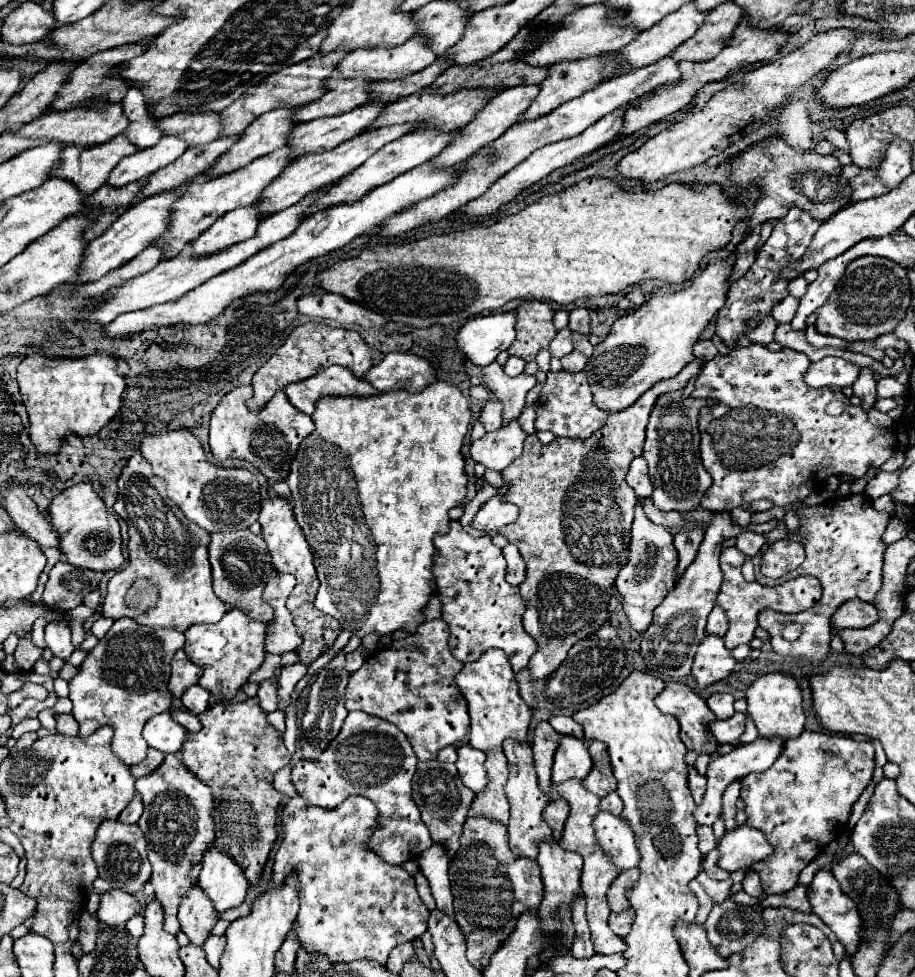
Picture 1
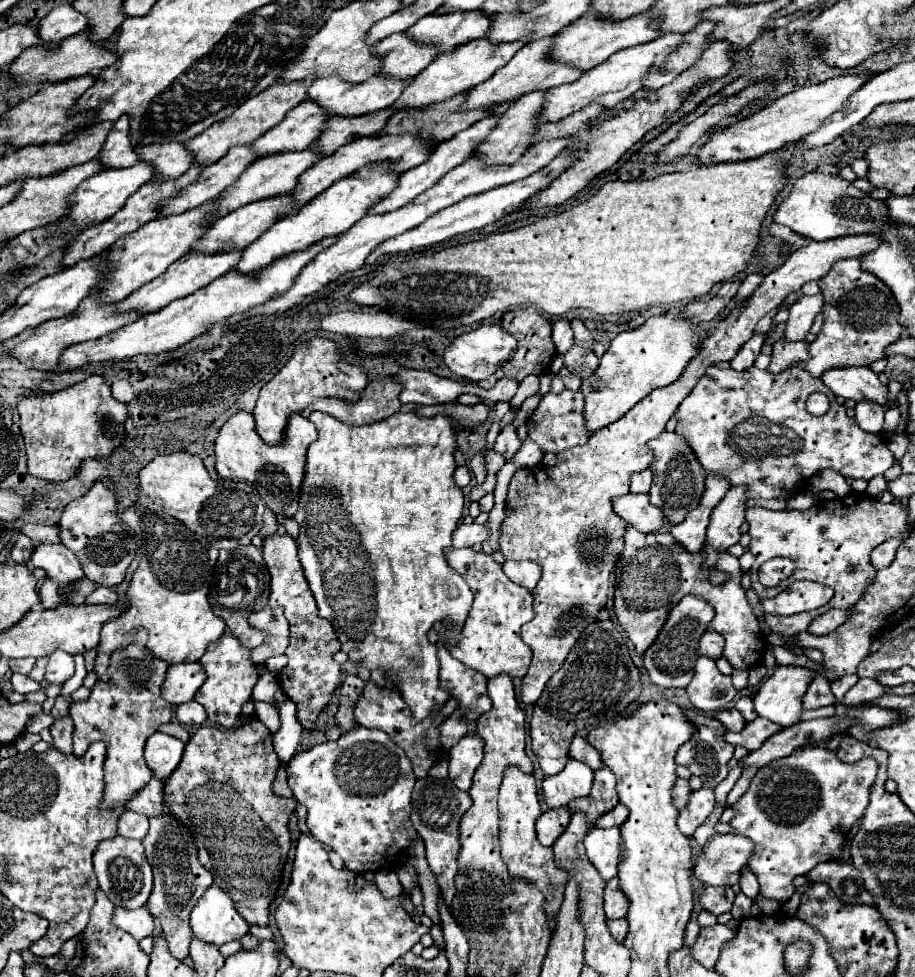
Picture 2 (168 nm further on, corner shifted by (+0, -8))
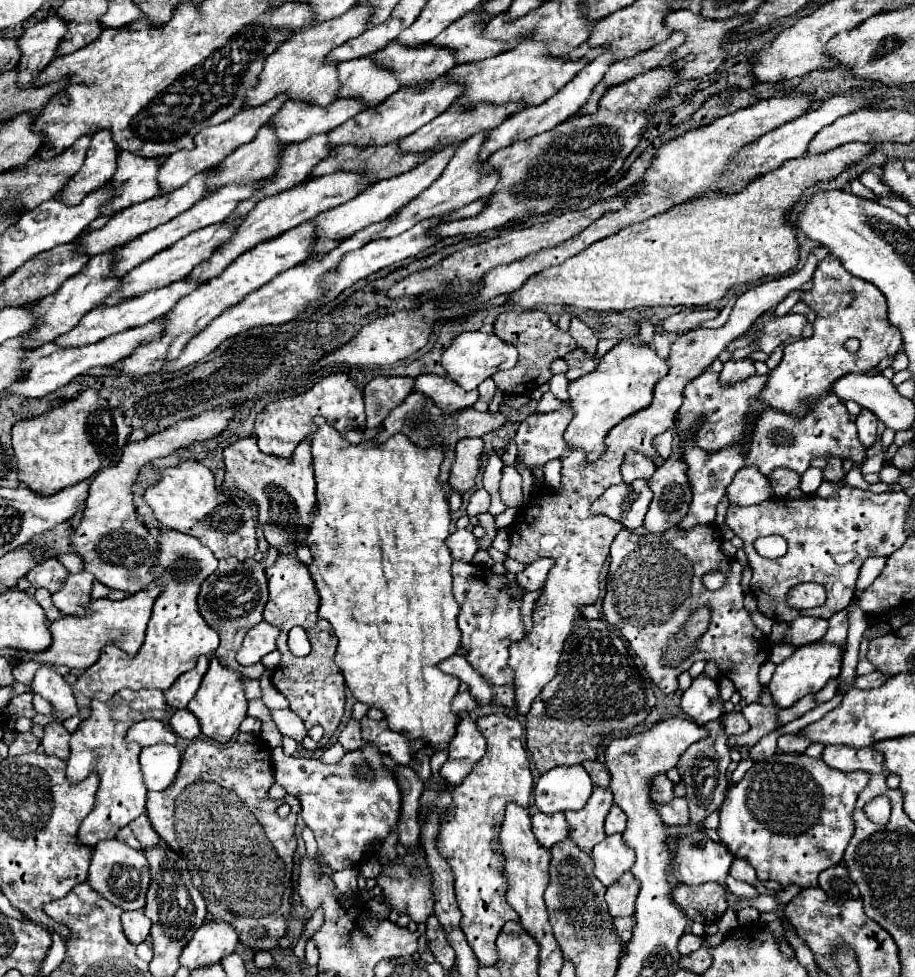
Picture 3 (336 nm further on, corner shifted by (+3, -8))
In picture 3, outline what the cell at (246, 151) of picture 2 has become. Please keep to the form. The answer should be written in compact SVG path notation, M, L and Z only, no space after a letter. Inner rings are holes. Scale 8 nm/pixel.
M200 173L200 175L194 175L184 187L180 187L164 197L152 197L148 201L136 203L136 205L120 211L118 215L110 217L110 223L106 223L106 227L102 227L102 231L90 231L90 235L86 235L86 239L82 239L82 247L86 247L86 251L90 251L90 257L94 257L94 255L100 255L102 251L110 251L110 247L126 245L128 241L140 237L142 233L146 233L162 223L168 223L176 215L188 211L196 201L200 201L206 195L204 185L206 185L206 173Z

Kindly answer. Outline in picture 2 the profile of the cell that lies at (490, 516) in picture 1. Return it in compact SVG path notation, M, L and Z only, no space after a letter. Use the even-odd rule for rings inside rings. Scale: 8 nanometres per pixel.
M461 523L453 533L453 547L473 547L477 543L487 541L489 535L491 535L491 531L487 525Z

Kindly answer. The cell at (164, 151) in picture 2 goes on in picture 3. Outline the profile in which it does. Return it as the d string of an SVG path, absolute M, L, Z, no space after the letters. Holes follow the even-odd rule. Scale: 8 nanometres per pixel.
M120 151L118 153L118 171L114 179L108 183L118 183L118 191L114 191L114 199L106 203L106 211L102 215L116 215L122 209L152 199L160 193L156 173L160 169L158 159L144 159L140 155Z

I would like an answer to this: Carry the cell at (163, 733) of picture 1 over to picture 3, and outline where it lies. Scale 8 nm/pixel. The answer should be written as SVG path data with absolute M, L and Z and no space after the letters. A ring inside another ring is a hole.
M158 743L142 749L140 767L148 791L164 791L176 779L180 767L180 751L174 745Z

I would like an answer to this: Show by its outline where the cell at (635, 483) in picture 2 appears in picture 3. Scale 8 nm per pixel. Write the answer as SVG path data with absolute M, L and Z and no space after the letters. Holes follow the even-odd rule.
M628 451L620 471L622 471L624 483L632 483L634 479L650 479L656 467L652 465L650 459L644 459L644 455L638 455L638 451Z

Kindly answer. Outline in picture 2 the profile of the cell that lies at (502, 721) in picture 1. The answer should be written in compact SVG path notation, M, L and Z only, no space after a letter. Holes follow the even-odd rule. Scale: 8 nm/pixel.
M497 675L487 681L487 691L493 701L493 709L483 713L477 719L475 733L483 739L485 743L485 757L481 765L475 771L473 777L473 787L471 787L471 799L473 805L467 809L467 813L461 819L459 831L461 831L461 851L459 851L459 871L465 871L465 867L477 867L487 873L499 875L507 881L509 873L505 867L505 861L501 859L501 849L499 849L499 811L497 811L497 791L501 785L503 769L507 765L517 765L525 773L533 773L533 763L525 753L525 713L521 711L515 691L513 691L513 681L509 675Z

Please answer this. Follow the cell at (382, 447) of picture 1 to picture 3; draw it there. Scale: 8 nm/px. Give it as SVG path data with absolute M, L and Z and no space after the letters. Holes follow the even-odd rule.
M314 419L314 421L316 421L318 431L312 435L312 467L314 467L314 479L316 479L318 513L314 515L314 521L310 525L308 539L306 539L306 545L314 557L314 561L308 569L310 569L310 575L316 583L316 589L322 599L318 615L332 625L332 629L338 637L336 665L340 667L352 695L368 707L382 709L384 719L392 731L410 735L412 741L424 739L428 745L434 747L434 751L448 751L448 743L456 735L456 725L458 725L458 717L452 713L450 701L458 693L460 681L454 679L452 675L446 675L444 671L440 671L438 663L442 659L448 659L450 655L456 655L456 651L460 649L460 631L456 625L456 615L460 611L460 605L456 603L456 599L452 595L452 575L450 575L452 557L444 543L446 537L450 535L450 509L448 509L448 501L444 497L444 489L438 483L438 473L440 473L440 465L444 461L444 453L440 447L420 449L420 447L412 445L408 441L408 437L402 433L390 437L382 445L374 445L372 441L352 445L352 443L346 443L346 439L340 437L338 431L332 429L324 419Z

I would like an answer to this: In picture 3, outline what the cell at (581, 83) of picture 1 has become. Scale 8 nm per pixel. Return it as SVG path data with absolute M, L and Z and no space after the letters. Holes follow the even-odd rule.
M480 133L480 135L474 135L472 139L466 139L454 153L454 157L450 159L450 163L446 165L446 169L442 171L442 175L438 177L438 181L434 181L422 195L418 195L416 199L412 199L406 207L402 207L398 211L398 215L394 215L394 219L388 223L388 227L384 227L372 241L376 239L388 239L388 237L396 237L404 231L408 231L410 227L414 227L416 223L424 221L424 219L430 219L430 217L440 217L440 215L446 215L458 207L464 207L466 203L472 203L474 199L484 199L488 197L494 187L496 187L496 181L498 181L498 175L494 173L480 173L482 169L482 163L478 163L478 151L482 147L482 141L484 141L486 133Z

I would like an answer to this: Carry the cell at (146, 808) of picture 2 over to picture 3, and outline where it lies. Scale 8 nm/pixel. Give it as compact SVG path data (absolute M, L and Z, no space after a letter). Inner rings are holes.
M144 813L144 815L140 815L134 823L130 823L130 829L132 829L134 837L140 841L142 849L146 849L146 847L152 847L152 845L158 845L158 843L160 843L158 835L156 835L156 833L154 833L154 829L150 827L150 821L148 821L146 813Z

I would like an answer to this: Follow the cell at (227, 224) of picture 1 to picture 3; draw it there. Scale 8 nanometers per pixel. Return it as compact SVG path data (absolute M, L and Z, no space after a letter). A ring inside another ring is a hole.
M182 279L182 281L176 281L168 287L162 287L162 289L154 289L154 291L148 291L146 295L142 297L132 297L132 299L126 299L122 301L120 305L114 305L114 307L94 307L90 313L86 313L80 323L70 329L68 333L60 335L56 339L56 345L60 347L82 347L82 345L92 345L92 343L98 343L106 337L110 337L112 333L122 333L122 331L128 331L128 329L134 329L138 325L146 325L162 315L166 315L184 295L192 293L200 283L198 281L192 281L192 279Z

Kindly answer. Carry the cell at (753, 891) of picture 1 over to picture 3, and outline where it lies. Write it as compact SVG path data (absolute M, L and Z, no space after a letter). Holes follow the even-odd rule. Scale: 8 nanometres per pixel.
M734 859L732 867L730 867L730 875L738 881L744 881L744 883L750 883L754 885L758 881L756 877L756 871L750 867L750 863L746 863L744 859Z

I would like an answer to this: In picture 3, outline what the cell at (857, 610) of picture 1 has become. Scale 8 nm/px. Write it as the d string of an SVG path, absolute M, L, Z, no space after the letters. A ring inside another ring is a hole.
M798 617L794 623L788 625L788 631L784 639L780 641L782 645L792 645L792 647L802 647L814 641L820 641L822 635L828 631L828 621L818 619L818 617Z

